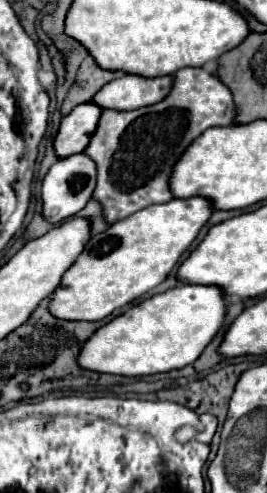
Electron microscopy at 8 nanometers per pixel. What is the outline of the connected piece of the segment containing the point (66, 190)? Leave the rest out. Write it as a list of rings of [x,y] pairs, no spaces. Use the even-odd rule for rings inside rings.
[[[73,155],[73,157],[65,157],[59,159],[45,175],[43,179],[43,187],[41,187],[41,201],[43,201],[43,209],[41,215],[45,221],[49,221],[51,225],[61,223],[63,219],[73,217],[75,213],[79,213],[87,201],[91,199],[91,193],[95,189],[95,163],[87,157],[87,155]]]

